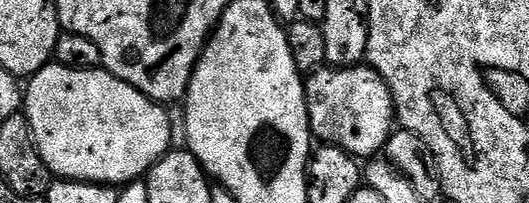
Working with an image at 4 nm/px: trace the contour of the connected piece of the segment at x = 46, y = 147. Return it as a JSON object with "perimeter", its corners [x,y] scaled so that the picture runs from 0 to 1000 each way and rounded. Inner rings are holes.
{"perimeter":[[[98,305],[47,414],[47,567],[59,611],[66,714],[98,872],[123,887],[238,916],[276,872],[287,818],[325,724],[323,591],[316,552],[318,537],[299,493],[282,488],[267,443],[244,424],[244,404],[193,330],[127,335],[121,315]]]}

